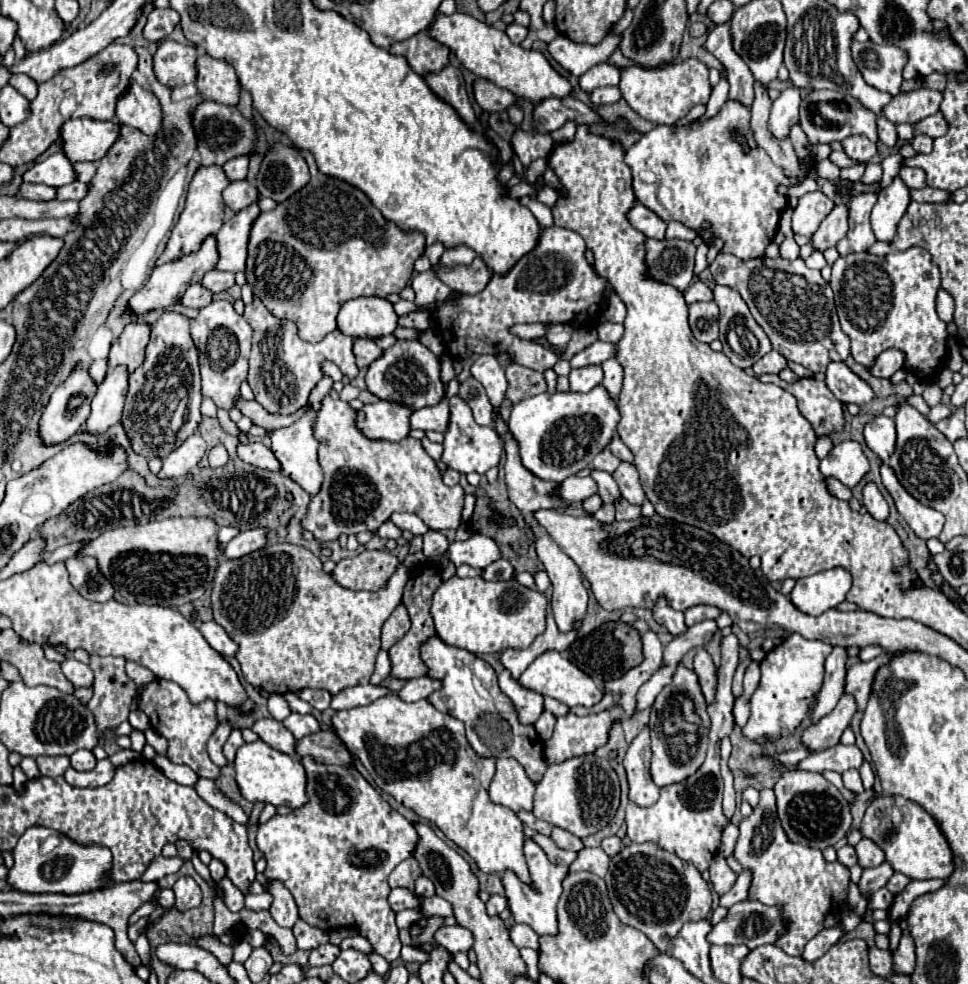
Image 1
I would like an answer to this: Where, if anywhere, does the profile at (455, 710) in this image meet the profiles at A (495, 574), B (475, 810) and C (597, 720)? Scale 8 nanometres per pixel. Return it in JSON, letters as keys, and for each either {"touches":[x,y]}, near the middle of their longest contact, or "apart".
{"A":"apart","B":{"touches":[464,729]},"C":{"touches":[543,755]}}

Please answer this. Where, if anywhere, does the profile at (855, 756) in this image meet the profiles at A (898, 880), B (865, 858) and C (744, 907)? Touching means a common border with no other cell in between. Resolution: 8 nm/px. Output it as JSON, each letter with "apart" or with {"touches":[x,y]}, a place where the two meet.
{"A":"apart","B":"apart","C":"apart"}

